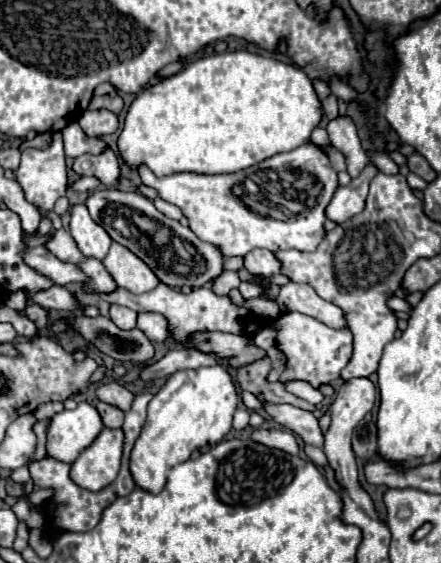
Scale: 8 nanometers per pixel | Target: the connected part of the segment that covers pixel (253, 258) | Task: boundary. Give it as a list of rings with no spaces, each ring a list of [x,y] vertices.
[[[266,249],[250,251],[246,255],[246,259],[244,259],[244,265],[246,265],[246,271],[250,271],[254,275],[262,275],[262,277],[270,277],[270,275],[280,275],[282,273],[282,265],[274,257],[274,253],[266,251]]]

